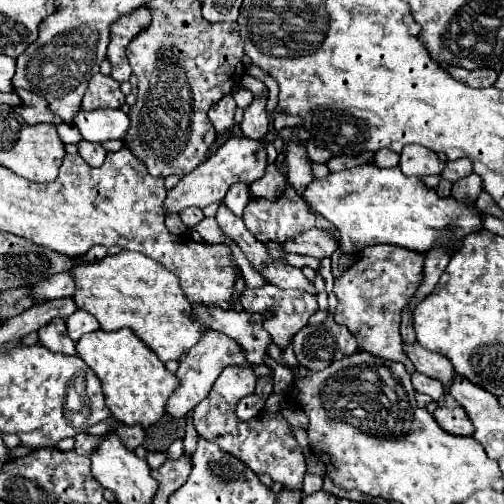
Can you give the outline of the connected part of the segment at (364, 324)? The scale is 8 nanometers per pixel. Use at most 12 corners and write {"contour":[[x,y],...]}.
{"contour":[[374,245],[334,281],[334,321],[408,367],[400,311],[424,257]]}

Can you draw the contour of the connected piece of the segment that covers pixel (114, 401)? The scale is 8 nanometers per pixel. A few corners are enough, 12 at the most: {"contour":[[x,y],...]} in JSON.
{"contour":[[132,329],[94,331],[76,351],[106,407],[146,429],[178,385]]}

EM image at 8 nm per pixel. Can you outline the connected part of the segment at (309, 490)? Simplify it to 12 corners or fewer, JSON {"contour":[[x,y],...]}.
{"contour":[[306,472],[302,492],[310,495],[322,488],[321,476]]}

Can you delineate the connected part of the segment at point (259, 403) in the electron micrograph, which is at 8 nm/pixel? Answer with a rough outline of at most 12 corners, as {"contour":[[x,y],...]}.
{"contour":[[254,393],[238,403],[242,421],[264,409],[266,397]]}

